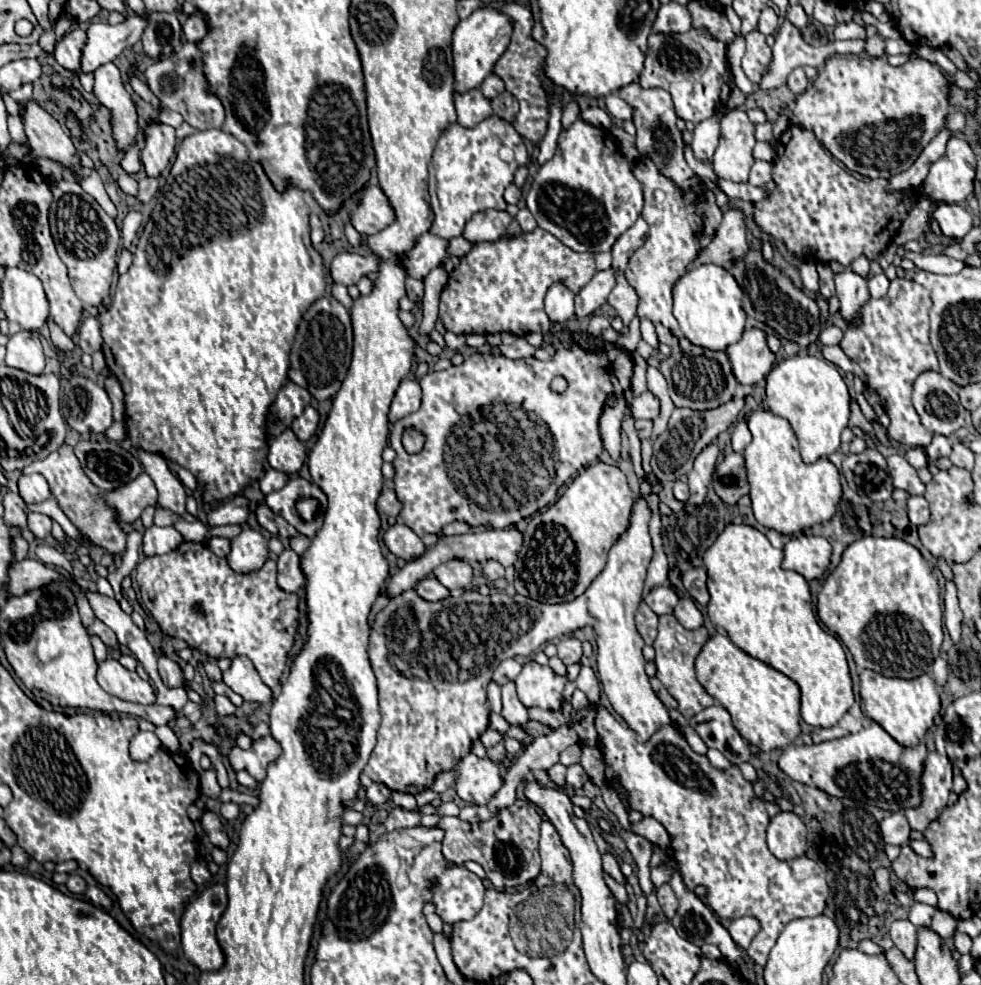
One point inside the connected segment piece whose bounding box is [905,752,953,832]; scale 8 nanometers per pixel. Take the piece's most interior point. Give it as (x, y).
(936, 780)

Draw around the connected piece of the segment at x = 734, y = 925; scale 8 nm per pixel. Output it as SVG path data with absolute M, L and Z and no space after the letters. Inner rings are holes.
M745 916L745 918L737 918L729 924L729 934L731 938L743 948L747 950L751 944L751 938L759 932L759 922L753 916Z

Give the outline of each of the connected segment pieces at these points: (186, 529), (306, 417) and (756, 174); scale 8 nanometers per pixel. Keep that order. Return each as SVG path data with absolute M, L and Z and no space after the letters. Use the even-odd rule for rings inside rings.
M183 518L177 520L177 530L183 534L185 540L189 542L203 542L205 538L205 532L207 532L207 526L201 524L201 522L187 522Z
M307 406L307 410L303 410L299 418L295 418L291 430L301 442L307 442L317 432L317 426L319 426L319 412L313 406Z
M755 160L753 166L751 166L749 184L753 184L753 186L763 186L769 178L771 178L771 164L769 164L769 162L763 162L763 160Z

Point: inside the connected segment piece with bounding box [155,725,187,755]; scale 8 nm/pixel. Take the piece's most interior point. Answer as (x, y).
(165, 733)

